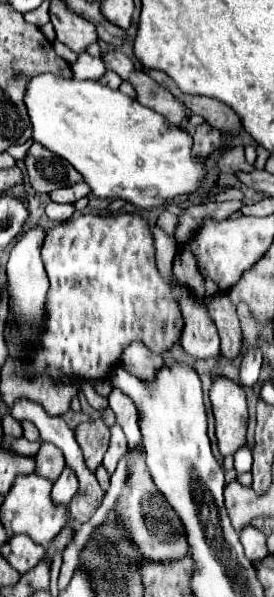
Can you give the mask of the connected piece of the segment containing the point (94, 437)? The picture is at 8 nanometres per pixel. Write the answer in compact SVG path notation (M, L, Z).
M92 420L86 426L76 428L76 440L84 452L84 460L92 472L102 464L102 458L110 444L110 428L102 420Z

